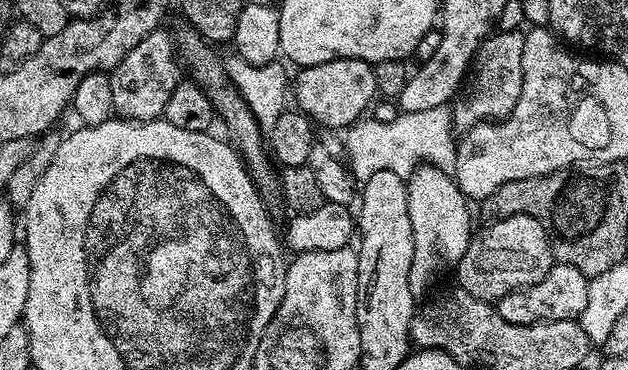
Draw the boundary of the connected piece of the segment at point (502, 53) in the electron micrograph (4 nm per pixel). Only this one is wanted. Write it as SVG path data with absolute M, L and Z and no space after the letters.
M496 31L483 41L471 60L467 79L453 104L453 124L456 129L468 130L484 122L502 122L510 116L517 98L521 98L523 81L524 33Z

